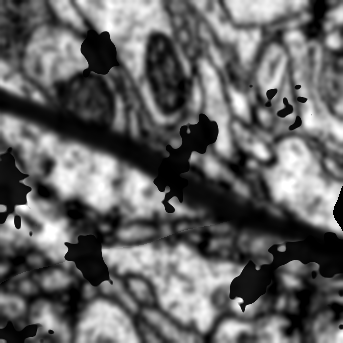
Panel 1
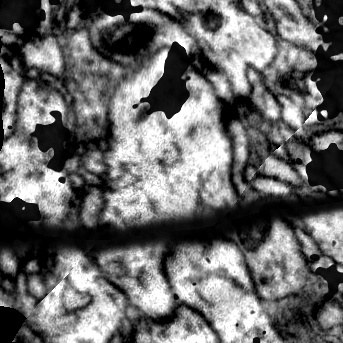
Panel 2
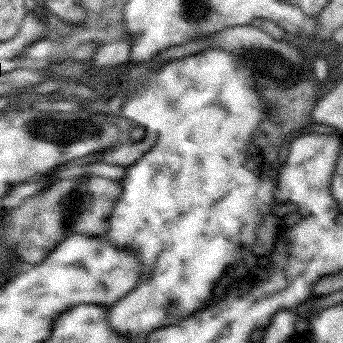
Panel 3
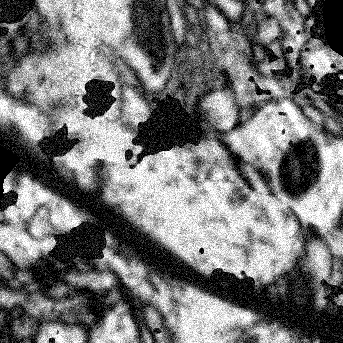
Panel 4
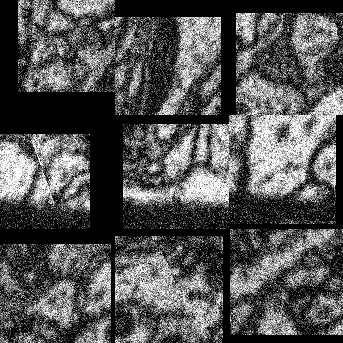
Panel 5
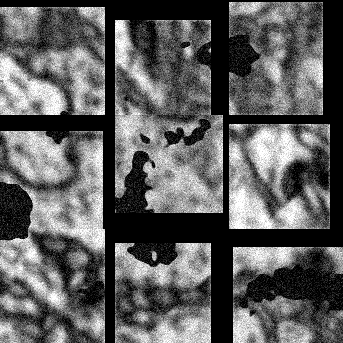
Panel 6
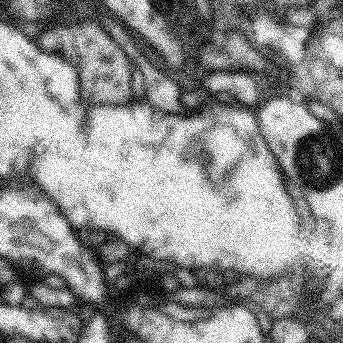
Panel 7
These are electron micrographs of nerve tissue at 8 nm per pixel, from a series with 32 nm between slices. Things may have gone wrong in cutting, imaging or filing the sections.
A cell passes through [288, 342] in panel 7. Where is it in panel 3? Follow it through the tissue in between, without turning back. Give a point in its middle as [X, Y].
[339, 109]

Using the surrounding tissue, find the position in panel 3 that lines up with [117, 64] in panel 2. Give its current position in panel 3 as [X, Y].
[263, 86]

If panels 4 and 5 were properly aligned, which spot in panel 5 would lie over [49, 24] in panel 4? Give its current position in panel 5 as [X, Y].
[274, 47]

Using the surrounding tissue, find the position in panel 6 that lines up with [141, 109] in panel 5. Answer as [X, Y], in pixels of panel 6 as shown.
[166, 79]

